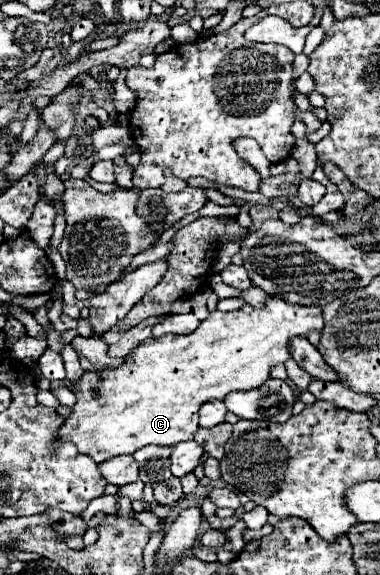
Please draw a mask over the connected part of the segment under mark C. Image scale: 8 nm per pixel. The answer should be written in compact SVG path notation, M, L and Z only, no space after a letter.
M266 297L266 301L264 301L264 305L262 307L254 307L252 311L250 311L250 315L246 315L246 313L242 313L240 309L238 311L210 311L210 315L208 315L208 319L204 319L204 321L200 321L200 325L198 325L198 329L196 331L192 331L192 333L188 333L188 335L164 335L160 341L150 341L150 339L146 339L146 341L142 341L134 351L132 351L132 365L124 365L124 369L106 369L106 371L100 371L100 373L84 373L84 377L77 381L76 383L72 383L72 381L66 380L53 380L51 381L51 389L55 389L60 385L65 385L73 388L74 392L80 392L76 397L78 397L78 401L76 401L76 405L72 407L72 413L66 417L66 421L64 421L64 425L60 427L60 433L58 433L58 437L60 437L60 441L70 441L70 443L74 443L84 455L88 455L88 457L92 457L96 463L102 463L102 461L108 461L108 459L112 459L112 457L118 457L118 455L130 455L130 453L134 453L136 449L140 449L140 447L146 447L146 445L166 445L166 447L172 447L172 445L176 445L176 443L180 443L180 441L188 441L188 439L194 439L194 433L198 431L198 409L200 409L200 405L204 405L206 401L212 401L212 399L224 399L230 391L238 391L238 389L252 389L252 387L256 387L256 385L262 385L266 379L268 379L268 373L270 373L270 369L274 367L274 365L280 365L280 363L286 363L288 359L292 359L292 351L290 351L290 339L292 337L298 337L298 335L302 335L302 337L306 337L310 331L322 331L322 309L320 307L316 307L316 305L310 305L310 307L304 307L304 305L294 305L294 303L288 303L288 301L284 301L282 297Z

